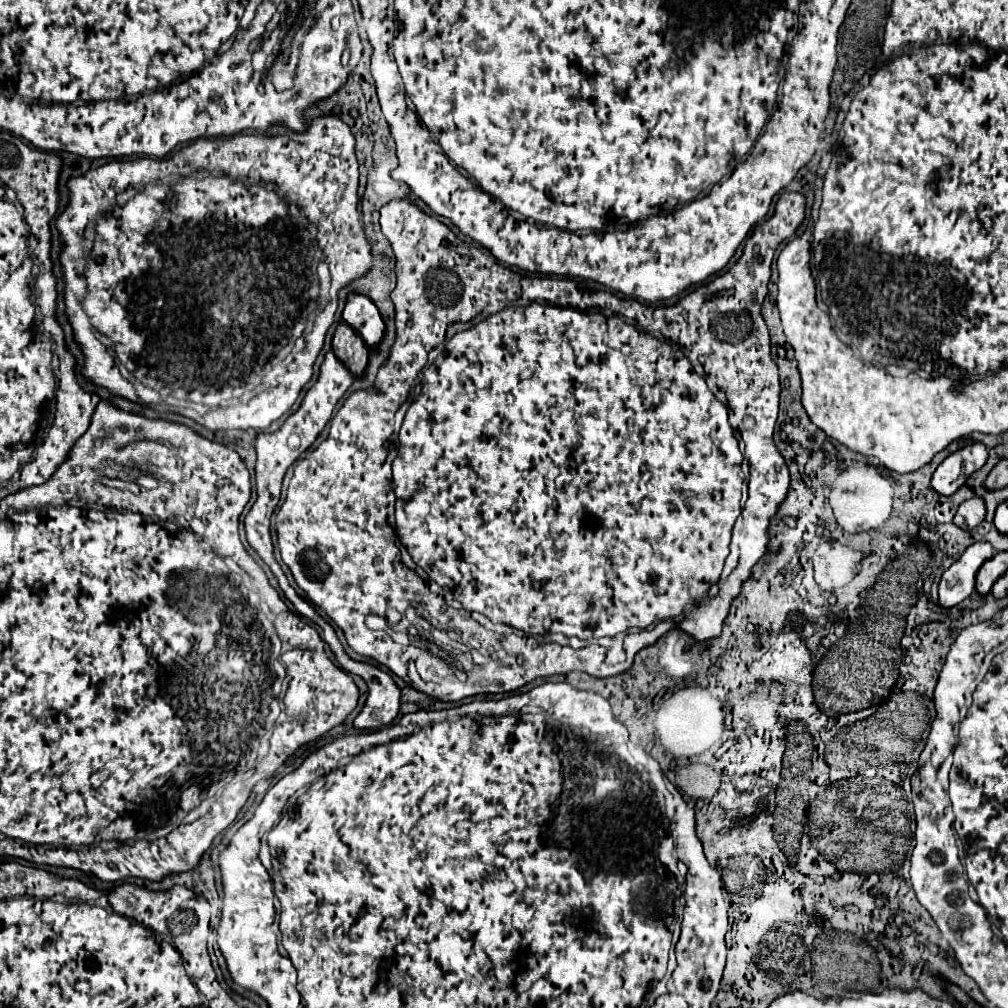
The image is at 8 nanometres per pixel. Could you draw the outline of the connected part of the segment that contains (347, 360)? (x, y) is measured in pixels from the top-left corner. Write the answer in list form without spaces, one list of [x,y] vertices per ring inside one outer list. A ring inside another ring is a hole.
[[[339,323],[333,337],[333,353],[349,367],[353,375],[361,375],[367,365],[367,345],[347,323]]]

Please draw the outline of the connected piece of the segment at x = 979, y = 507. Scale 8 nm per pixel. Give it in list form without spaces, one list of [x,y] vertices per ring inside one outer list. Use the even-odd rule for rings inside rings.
[[[971,497],[963,501],[955,513],[953,523],[961,529],[975,529],[985,519],[985,503],[981,497]]]

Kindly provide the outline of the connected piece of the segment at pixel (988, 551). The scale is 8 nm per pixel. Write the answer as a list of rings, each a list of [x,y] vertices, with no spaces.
[[[987,541],[969,545],[965,553],[943,573],[939,583],[939,603],[943,607],[953,607],[967,599],[975,589],[975,575],[979,567],[991,559],[993,553],[995,549]]]

